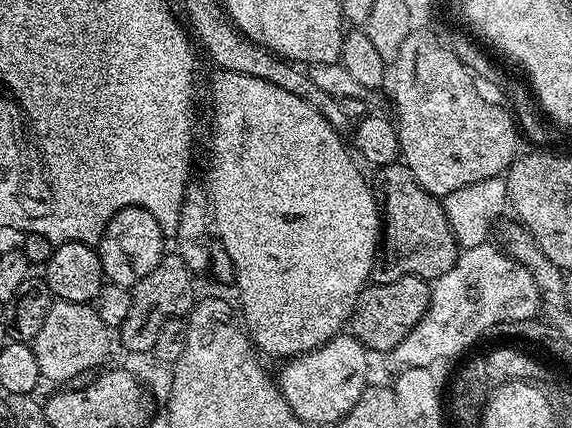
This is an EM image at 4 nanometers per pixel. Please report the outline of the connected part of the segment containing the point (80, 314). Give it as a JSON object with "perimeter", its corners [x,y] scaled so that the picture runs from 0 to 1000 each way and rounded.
{"perimeter":[[[93,703],[80,729],[80,748],[73,748],[73,766],[66,766],[66,785],[52,801],[59,832],[66,832],[72,886],[119,897],[124,883],[152,864],[166,867],[166,855],[189,827],[189,780],[192,764],[178,757],[166,713]]]}

